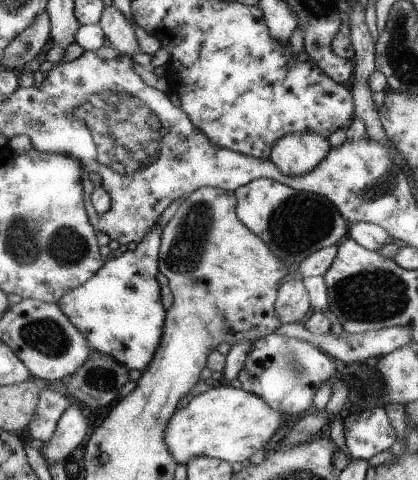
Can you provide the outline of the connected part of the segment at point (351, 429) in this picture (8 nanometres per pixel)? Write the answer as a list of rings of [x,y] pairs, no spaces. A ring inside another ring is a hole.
[[[368,408],[342,420],[344,438],[354,460],[370,460],[373,456],[397,446],[396,430],[390,424],[385,408]]]

